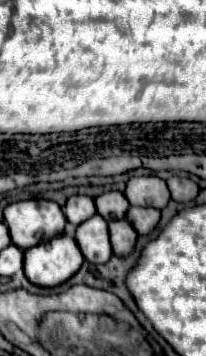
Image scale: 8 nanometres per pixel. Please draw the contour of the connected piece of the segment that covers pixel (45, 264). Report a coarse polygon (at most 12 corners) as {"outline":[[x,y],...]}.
{"outline":[[53,237],[25,251],[33,285],[57,287],[83,263],[75,239]]}

